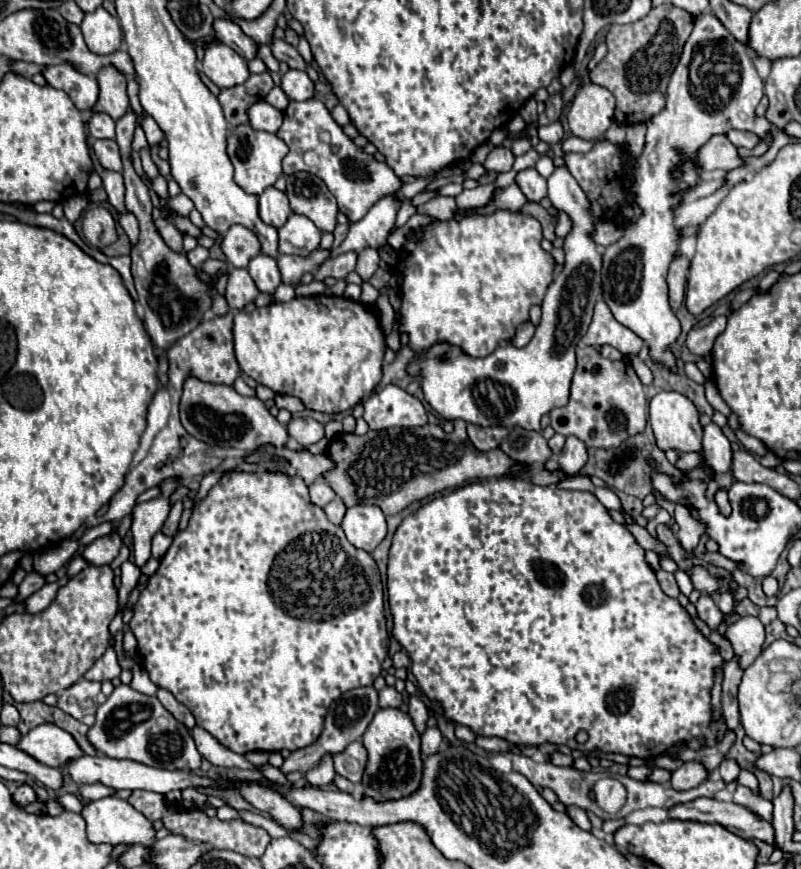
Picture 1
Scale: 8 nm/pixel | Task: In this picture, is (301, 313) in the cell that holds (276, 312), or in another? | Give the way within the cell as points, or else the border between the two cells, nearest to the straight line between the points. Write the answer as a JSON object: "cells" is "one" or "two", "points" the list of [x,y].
{"cells":"one","points":[[278,316]]}

